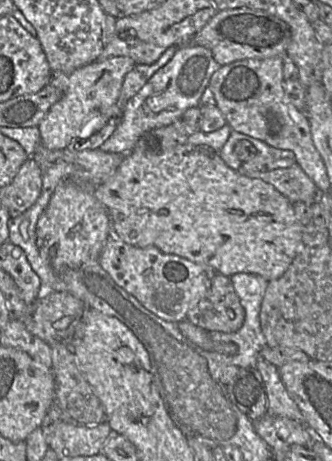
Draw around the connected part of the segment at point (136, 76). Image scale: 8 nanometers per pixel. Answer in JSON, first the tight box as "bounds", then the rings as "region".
{"bounds":[117,46,178,113],"region":[[[178,46],[169,47],[153,64],[137,64],[133,70],[125,75],[117,103],[121,113],[127,102],[140,91],[146,81],[151,78],[157,70],[172,59],[177,50]]]}

